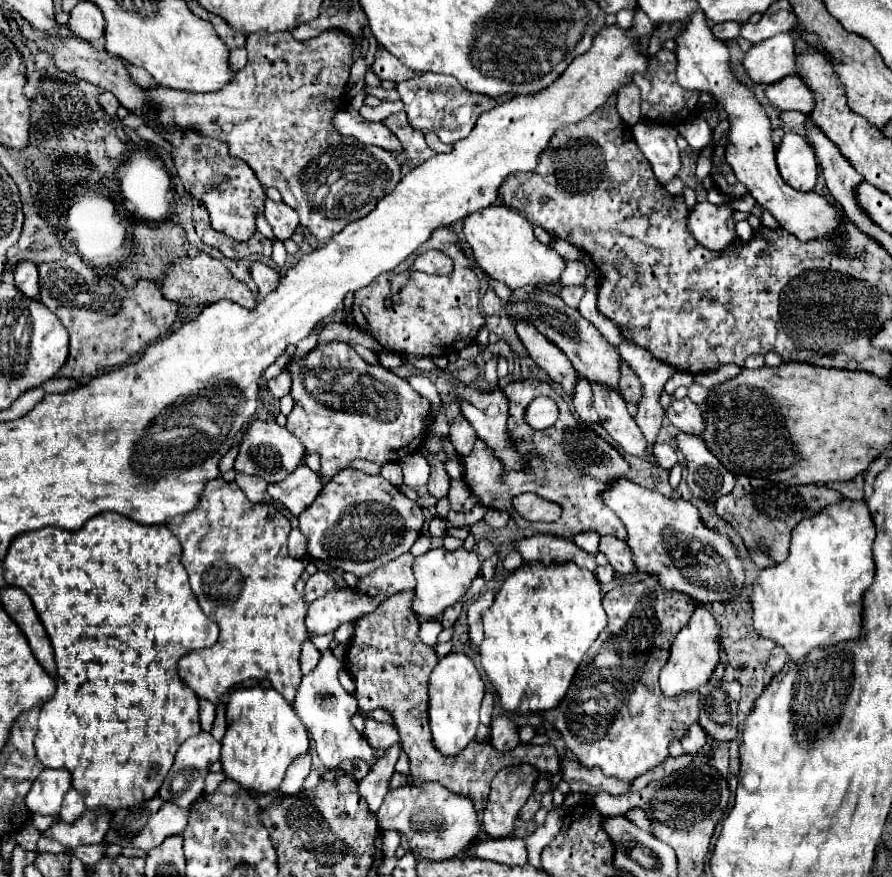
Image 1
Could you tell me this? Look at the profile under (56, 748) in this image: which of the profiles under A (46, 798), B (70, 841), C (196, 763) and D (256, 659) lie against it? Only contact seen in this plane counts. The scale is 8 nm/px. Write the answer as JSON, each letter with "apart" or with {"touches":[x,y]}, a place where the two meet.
{"A":{"touches":[64,769]},"B":{"touches":[100,808]},"C":{"touches":[173,760]},"D":{"touches":[200,609]}}

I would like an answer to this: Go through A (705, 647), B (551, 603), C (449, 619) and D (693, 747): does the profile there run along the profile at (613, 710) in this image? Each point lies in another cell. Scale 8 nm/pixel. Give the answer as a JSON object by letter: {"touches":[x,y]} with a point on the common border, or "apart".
{"A":{"touches":[666,662]},"B":{"touches":[584,655]},"C":"apart","D":{"touches":[687,729]}}

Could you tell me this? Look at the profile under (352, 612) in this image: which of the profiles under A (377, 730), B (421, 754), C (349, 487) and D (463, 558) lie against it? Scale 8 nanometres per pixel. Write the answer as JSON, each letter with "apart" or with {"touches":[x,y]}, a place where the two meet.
{"A":"apart","B":{"touches":[383,601]},"C":{"touches":[383,563]},"D":{"touches":[413,574]}}

